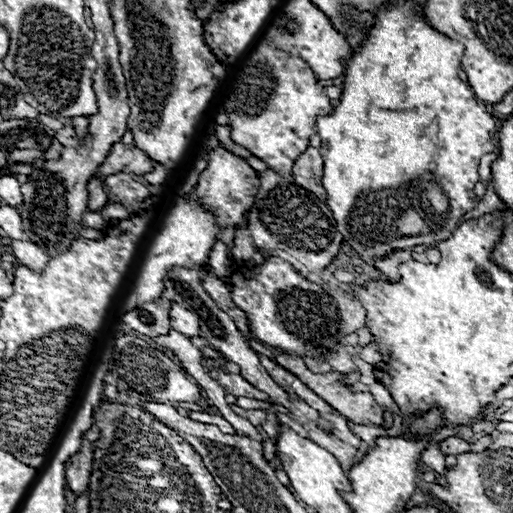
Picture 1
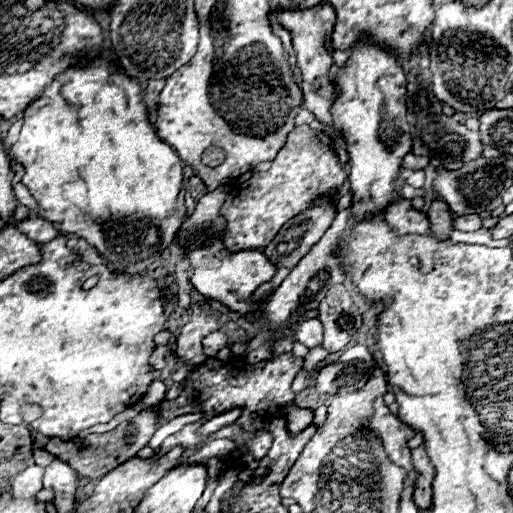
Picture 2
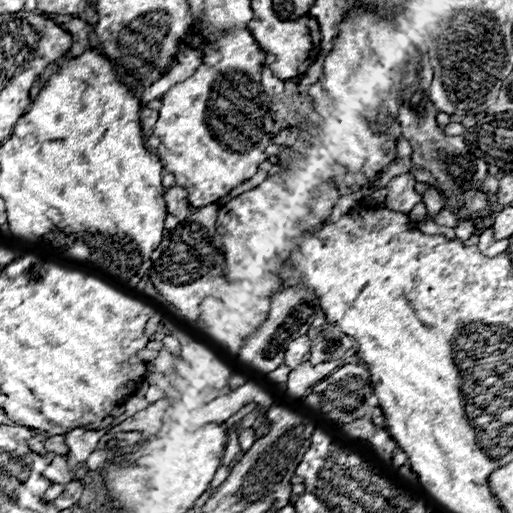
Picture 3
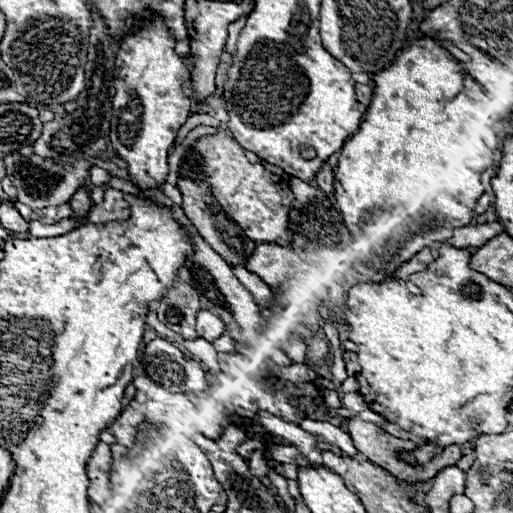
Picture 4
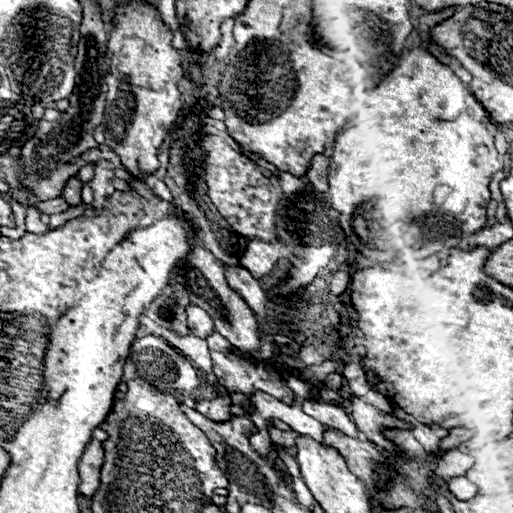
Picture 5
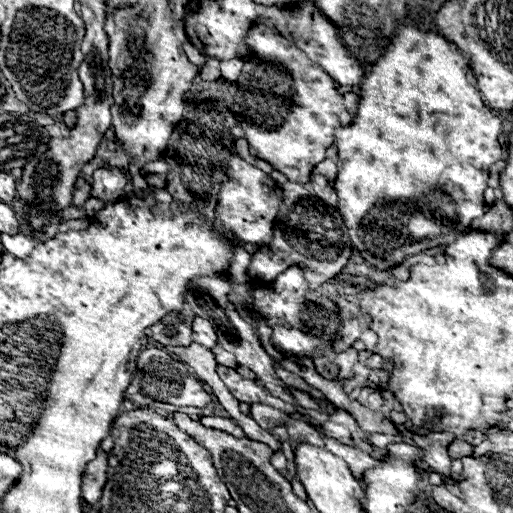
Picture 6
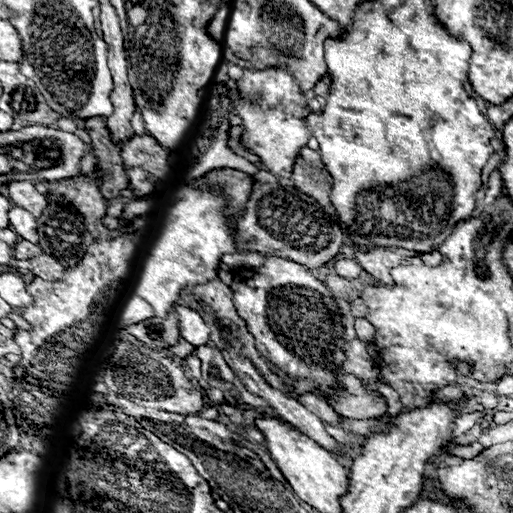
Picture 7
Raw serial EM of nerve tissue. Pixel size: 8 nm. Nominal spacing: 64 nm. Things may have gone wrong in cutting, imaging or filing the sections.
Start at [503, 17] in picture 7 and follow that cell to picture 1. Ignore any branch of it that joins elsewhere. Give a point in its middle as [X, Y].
[497, 52]

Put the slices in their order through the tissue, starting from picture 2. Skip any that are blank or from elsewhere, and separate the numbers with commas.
2, 4, 5, 3, 6, 1, 7

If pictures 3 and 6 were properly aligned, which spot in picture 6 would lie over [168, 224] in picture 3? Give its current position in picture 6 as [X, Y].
[330, 199]

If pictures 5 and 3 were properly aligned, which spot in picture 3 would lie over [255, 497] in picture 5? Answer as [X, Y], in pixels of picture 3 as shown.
[264, 488]

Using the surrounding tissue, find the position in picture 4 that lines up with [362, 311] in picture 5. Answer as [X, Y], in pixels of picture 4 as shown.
[360, 329]

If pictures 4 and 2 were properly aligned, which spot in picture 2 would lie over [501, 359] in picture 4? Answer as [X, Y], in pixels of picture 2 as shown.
[5, 352]

